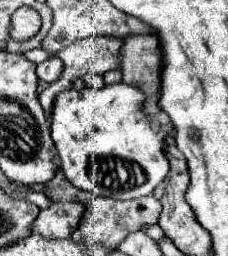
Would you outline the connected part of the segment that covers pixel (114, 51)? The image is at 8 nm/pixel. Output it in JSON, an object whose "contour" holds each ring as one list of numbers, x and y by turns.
{"contour":[[96,35,96,37,80,39,68,45,66,49,62,49,58,57,64,61,64,73,54,85,44,89,38,97,44,107,44,113,50,115,54,97,60,91,70,89,76,77,84,77,86,73,106,73,112,69,120,69,122,45,124,45,124,39]]}

